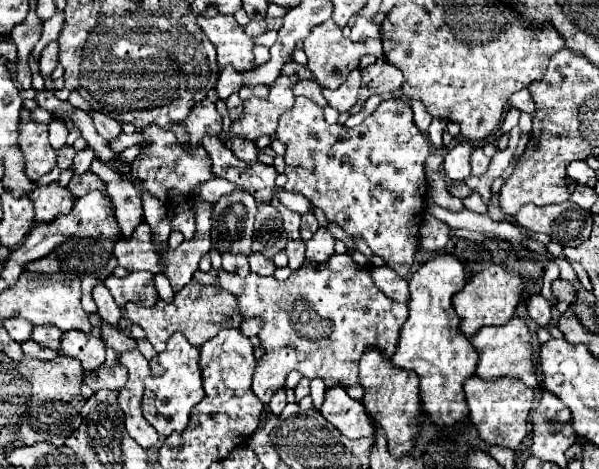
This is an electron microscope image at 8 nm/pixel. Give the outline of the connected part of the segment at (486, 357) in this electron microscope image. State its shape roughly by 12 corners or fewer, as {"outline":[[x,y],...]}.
{"outline":[[521,317],[471,337],[481,379],[537,385]]}

